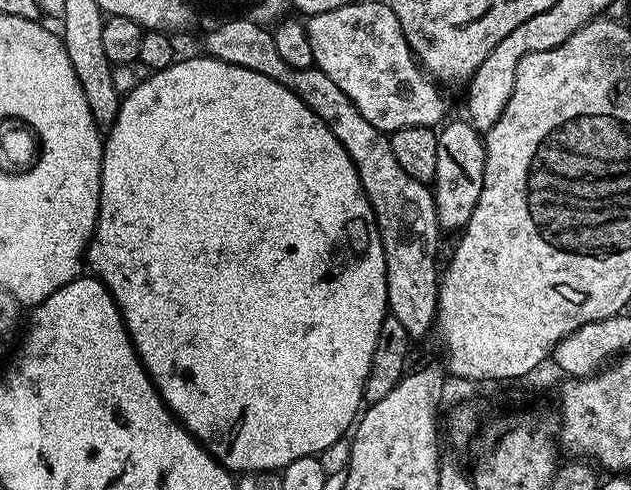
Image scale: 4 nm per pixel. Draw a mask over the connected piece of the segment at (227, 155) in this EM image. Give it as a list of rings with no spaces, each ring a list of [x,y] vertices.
[[[180,58],[165,69],[152,71],[151,76],[147,80],[138,82],[131,92],[122,96],[119,112],[117,113],[117,121],[106,132],[107,143],[104,142],[102,144],[103,168],[101,169],[101,181],[99,182],[99,216],[95,222],[95,233],[91,248],[87,253],[87,259],[89,267],[95,270],[92,272],[102,279],[104,285],[111,290],[111,295],[115,298],[116,305],[119,306],[119,312],[123,314],[127,332],[131,335],[139,360],[143,362],[143,367],[149,373],[153,385],[159,390],[163,404],[187,428],[187,432],[220,465],[226,467],[232,473],[242,473],[244,471],[282,472],[284,467],[287,467],[293,461],[297,461],[297,457],[322,456],[324,454],[322,451],[329,450],[346,431],[348,434],[352,430],[353,424],[364,406],[363,390],[365,389],[365,381],[369,377],[369,365],[373,361],[373,349],[377,345],[377,333],[381,333],[381,321],[389,314],[387,309],[385,249],[381,245],[381,237],[375,224],[375,214],[365,197],[357,169],[353,165],[349,153],[345,153],[341,141],[337,141],[337,137],[333,137],[333,133],[329,133],[327,123],[321,121],[321,117],[317,117],[317,113],[313,113],[313,109],[305,106],[285,85],[281,85],[261,73],[253,73],[253,69],[229,65],[220,59],[202,58]]]

